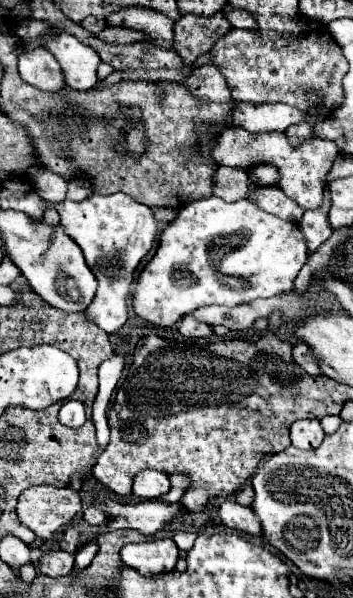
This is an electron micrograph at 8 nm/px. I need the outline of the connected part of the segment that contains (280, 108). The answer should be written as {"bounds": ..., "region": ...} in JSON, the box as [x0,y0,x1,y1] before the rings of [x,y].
{"bounds":[230,103,306,131],"region":[[[238,103],[238,113],[230,125],[246,125],[250,131],[268,131],[268,129],[288,129],[292,123],[306,121],[306,113],[298,111],[286,103],[266,103],[266,105],[242,105]]]}

